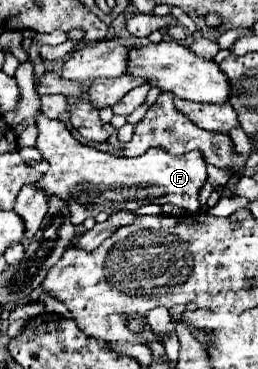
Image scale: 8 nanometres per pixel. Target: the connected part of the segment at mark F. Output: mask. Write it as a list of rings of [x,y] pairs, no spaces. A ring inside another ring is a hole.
[[[41,114],[35,119],[39,127],[39,137],[35,149],[41,151],[43,159],[49,161],[49,171],[35,183],[47,199],[63,199],[71,213],[71,223],[81,225],[87,217],[97,217],[97,213],[117,213],[117,211],[135,211],[145,203],[155,205],[177,205],[189,213],[199,209],[199,189],[207,179],[207,165],[201,153],[191,151],[183,157],[165,153],[163,149],[149,149],[139,157],[117,157],[111,153],[97,151],[93,147],[81,145],[65,127],[65,123]],[[137,187],[137,191],[121,191]]]

